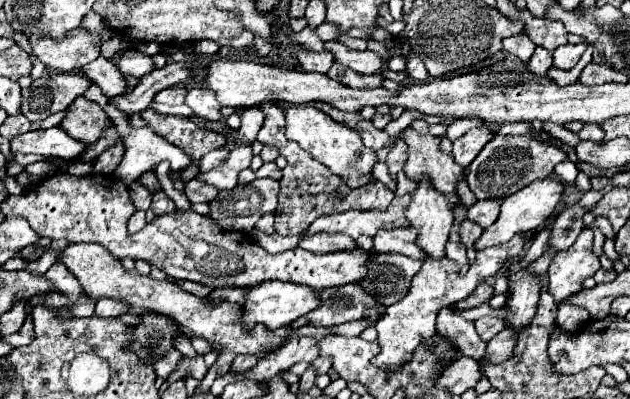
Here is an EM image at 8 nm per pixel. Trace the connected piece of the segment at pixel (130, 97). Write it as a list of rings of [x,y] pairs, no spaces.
[[[170,64],[164,66],[160,70],[152,70],[150,74],[142,76],[140,82],[136,84],[136,88],[132,88],[130,92],[118,94],[118,98],[110,98],[108,104],[116,110],[122,110],[124,114],[134,114],[134,112],[142,112],[150,106],[152,98],[156,92],[176,86],[180,82],[184,82],[188,78],[188,66],[186,64]]]

